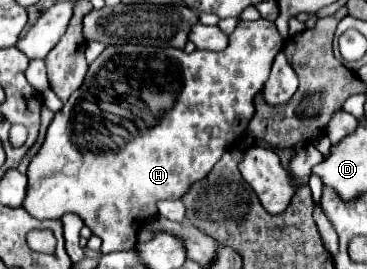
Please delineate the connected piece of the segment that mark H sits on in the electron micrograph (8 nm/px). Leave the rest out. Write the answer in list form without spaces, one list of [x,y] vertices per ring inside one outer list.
[[[260,18],[259,21],[239,21],[237,29],[229,35],[229,45],[219,51],[219,53],[211,53],[211,51],[193,51],[193,53],[185,53],[181,49],[173,49],[173,47],[143,47],[143,45],[109,45],[97,59],[95,63],[89,67],[87,77],[83,81],[83,87],[79,87],[69,101],[63,105],[61,111],[55,113],[45,141],[39,149],[39,153],[31,159],[29,167],[27,167],[27,177],[29,177],[29,189],[23,201],[23,207],[27,213],[31,213],[35,219],[43,221],[43,219],[59,219],[65,213],[77,213],[81,215],[81,219],[85,221],[85,225],[93,231],[93,235],[101,237],[103,245],[101,245],[101,253],[111,253],[111,251],[131,251],[133,249],[133,239],[135,239],[135,231],[141,227],[141,223],[145,223],[149,217],[157,215],[157,201],[161,199],[179,199],[185,195],[185,191],[199,181],[201,177],[205,177],[213,165],[221,159],[221,155],[237,141],[243,137],[243,133],[247,131],[247,123],[255,113],[255,105],[253,99],[255,95],[263,89],[263,83],[269,77],[271,71],[271,63],[273,57],[277,55],[277,51],[283,47],[283,37],[279,35],[277,27],[273,21]]]

